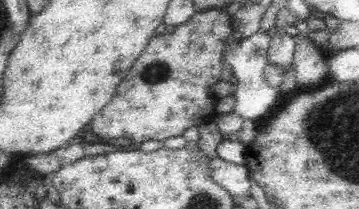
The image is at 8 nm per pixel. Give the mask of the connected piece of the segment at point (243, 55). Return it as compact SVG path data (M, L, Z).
M268 31L256 33L248 39L238 36L224 53L223 67L229 67L233 77L237 81L234 96L236 97L235 107L232 112L244 119L252 119L255 123L266 118L280 104L278 89L271 87L264 76L264 69L268 67L268 51L270 47L270 36Z

